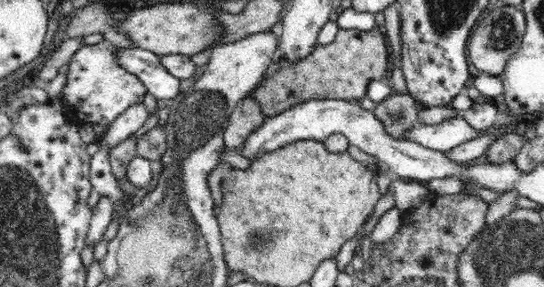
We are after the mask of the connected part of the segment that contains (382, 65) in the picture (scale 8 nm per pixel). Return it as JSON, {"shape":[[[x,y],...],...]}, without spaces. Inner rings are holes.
{"shape":[[[375,26],[373,30],[345,30],[341,28],[337,38],[327,44],[313,48],[313,52],[297,62],[275,60],[273,70],[265,74],[263,82],[251,92],[253,100],[261,106],[267,118],[279,116],[285,110],[305,104],[309,100],[343,100],[355,102],[367,98],[367,88],[371,80],[385,80],[387,74],[387,46],[383,34]]]}

